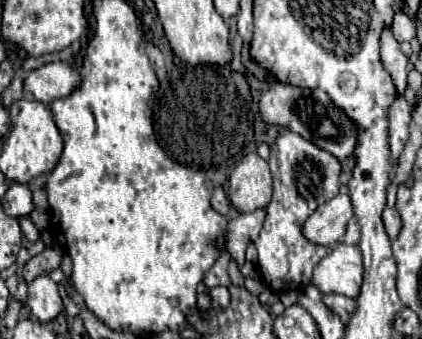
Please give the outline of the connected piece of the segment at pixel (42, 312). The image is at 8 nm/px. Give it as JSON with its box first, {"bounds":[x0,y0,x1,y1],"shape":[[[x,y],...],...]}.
{"bounds":[26,275,64,323],"shape":[[[40,275],[38,279],[34,279],[28,285],[28,301],[26,303],[32,311],[32,315],[42,323],[52,321],[64,309],[62,297],[58,293],[58,285],[48,275]]]}

